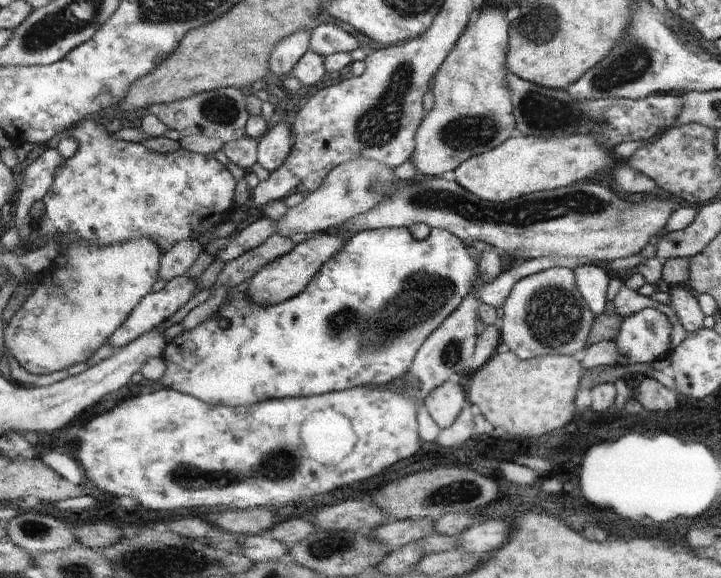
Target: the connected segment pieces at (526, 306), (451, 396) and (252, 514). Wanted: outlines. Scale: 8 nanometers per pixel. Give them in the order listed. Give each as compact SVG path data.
M567 267L550 268L520 279L502 308L502 342L524 360L546 355L574 356L585 348L595 319L577 287L576 273Z
M446 381L426 395L423 401L432 420L445 429L452 426L461 414L460 410L466 404L466 394L459 383Z
M266 508L226 510L220 514L220 518L216 520L213 526L246 538L259 535L260 532L272 528L274 526L272 516L273 514Z

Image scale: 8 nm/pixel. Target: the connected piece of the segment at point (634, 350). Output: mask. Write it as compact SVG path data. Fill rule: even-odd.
M655 306L648 307L623 319L614 342L629 362L650 362L666 357L670 332L672 324L668 316L658 312Z

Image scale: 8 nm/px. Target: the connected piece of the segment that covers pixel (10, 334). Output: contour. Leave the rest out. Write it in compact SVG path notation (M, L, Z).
M140 236L120 244L90 244L90 240L74 240L74 244L61 253L66 262L63 266L54 262L46 272L36 276L34 292L11 318L5 329L5 348L19 364L34 374L52 374L68 370L74 364L86 362L118 326L128 318L134 307L158 280L162 246L152 238Z

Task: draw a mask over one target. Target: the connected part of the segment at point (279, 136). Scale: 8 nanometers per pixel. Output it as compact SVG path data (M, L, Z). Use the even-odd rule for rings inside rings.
M285 121L277 123L257 141L257 162L272 172L284 164L292 150L293 139L290 124Z

